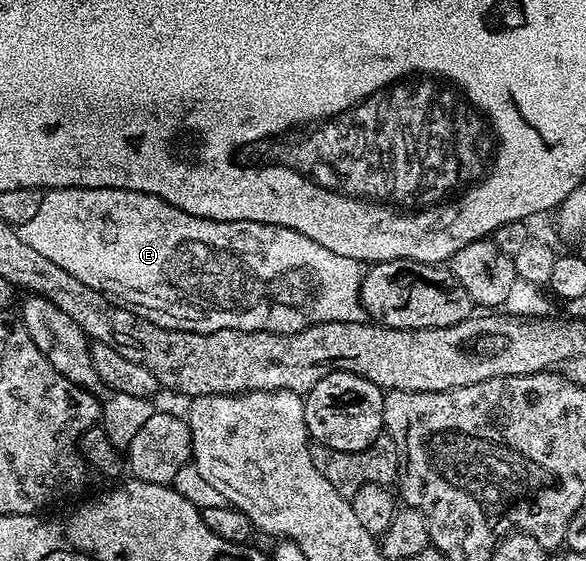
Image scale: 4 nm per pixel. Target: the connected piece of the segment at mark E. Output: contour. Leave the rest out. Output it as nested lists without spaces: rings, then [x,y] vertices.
[[[61,186],[49,189],[44,195],[38,212],[18,229],[22,240],[26,240],[30,248],[35,248],[37,252],[42,252],[42,256],[54,260],[58,268],[66,268],[66,272],[70,272],[70,276],[78,276],[82,284],[90,284],[92,290],[108,295],[119,305],[131,308],[135,314],[142,315],[146,320],[162,328],[203,334],[219,330],[265,330],[289,334],[319,322],[362,322],[366,318],[364,305],[360,303],[360,281],[364,278],[365,271],[362,263],[350,256],[338,256],[338,252],[330,252],[330,248],[322,248],[318,240],[310,240],[310,236],[302,236],[302,232],[294,232],[294,228],[261,222],[223,222],[202,216],[190,216],[190,212],[182,212],[182,208],[174,208],[174,204],[158,196],[137,190]]]

